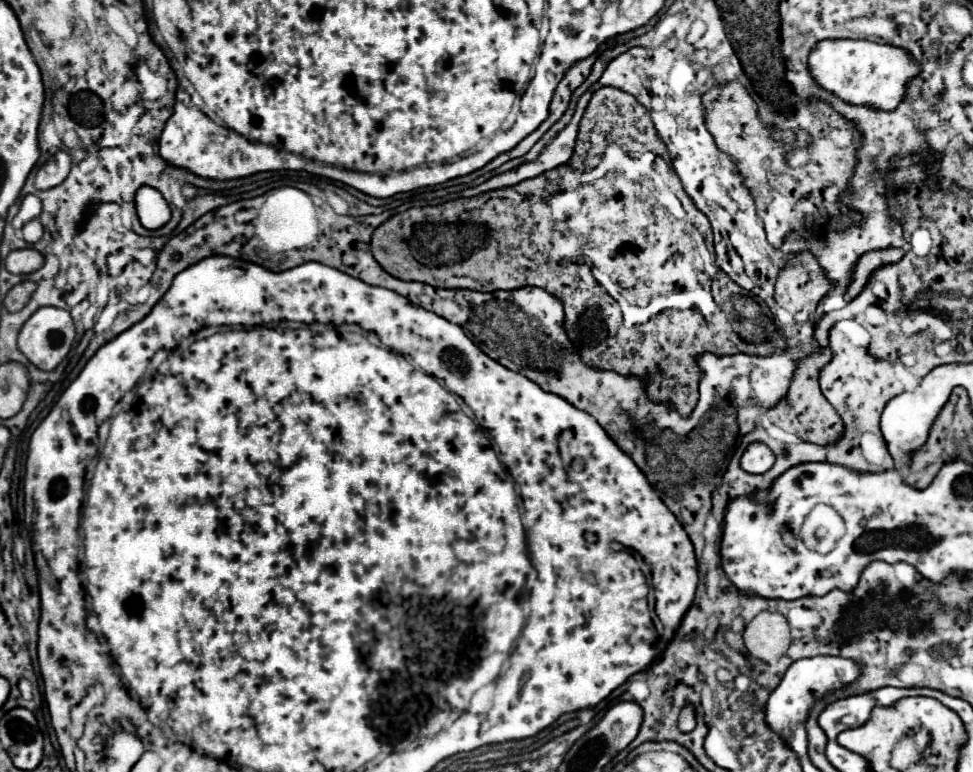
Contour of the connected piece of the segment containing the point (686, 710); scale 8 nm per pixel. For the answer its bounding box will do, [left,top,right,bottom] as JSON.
[678,704,696,733]

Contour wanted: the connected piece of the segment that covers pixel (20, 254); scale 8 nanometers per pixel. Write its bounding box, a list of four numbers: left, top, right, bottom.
[6,247,44,275]

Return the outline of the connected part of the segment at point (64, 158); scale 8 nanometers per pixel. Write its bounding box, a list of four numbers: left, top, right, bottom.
[36,151,70,189]

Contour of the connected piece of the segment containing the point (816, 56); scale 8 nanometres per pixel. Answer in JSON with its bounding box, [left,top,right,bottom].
[808,40,920,111]

